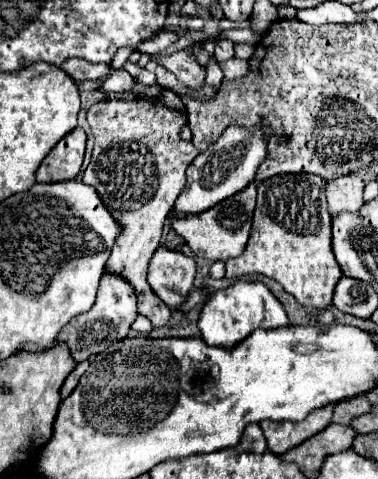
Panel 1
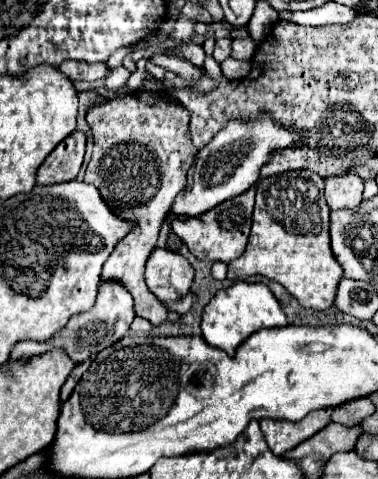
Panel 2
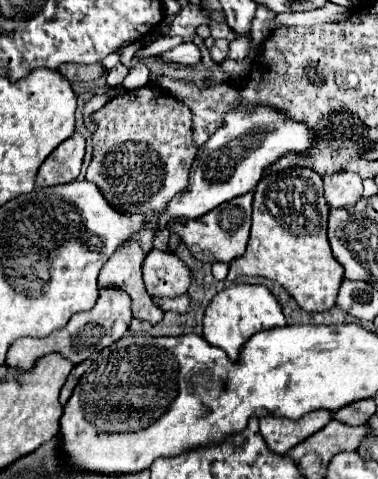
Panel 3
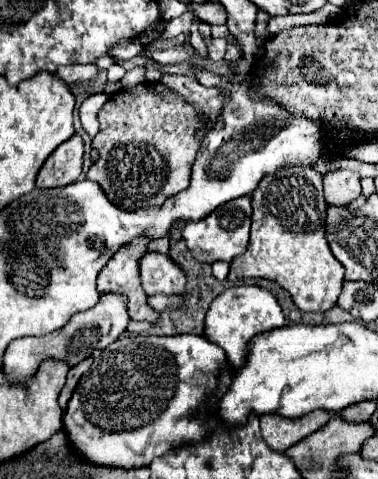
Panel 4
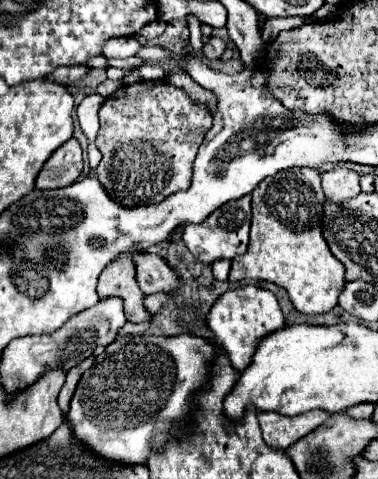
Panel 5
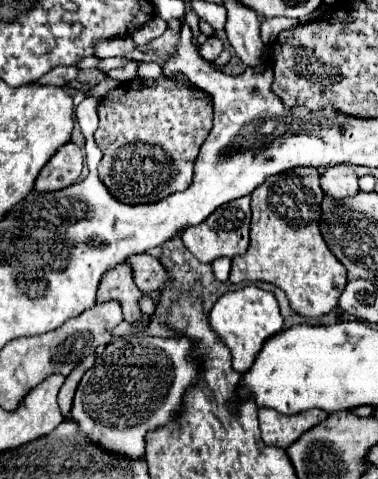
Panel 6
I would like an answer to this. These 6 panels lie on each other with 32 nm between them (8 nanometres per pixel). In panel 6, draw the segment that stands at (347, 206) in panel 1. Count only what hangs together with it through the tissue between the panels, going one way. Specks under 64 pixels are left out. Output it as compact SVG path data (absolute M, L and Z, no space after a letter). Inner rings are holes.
M330 166L324 170L320 182L322 190L336 200L358 192L358 176L352 166Z

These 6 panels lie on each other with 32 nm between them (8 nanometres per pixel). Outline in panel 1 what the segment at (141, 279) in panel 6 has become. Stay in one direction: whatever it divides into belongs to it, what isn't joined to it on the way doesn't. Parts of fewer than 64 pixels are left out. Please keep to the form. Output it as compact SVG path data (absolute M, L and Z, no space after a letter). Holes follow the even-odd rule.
M158 248L148 264L148 284L156 296L176 310L192 290L196 264L182 252Z

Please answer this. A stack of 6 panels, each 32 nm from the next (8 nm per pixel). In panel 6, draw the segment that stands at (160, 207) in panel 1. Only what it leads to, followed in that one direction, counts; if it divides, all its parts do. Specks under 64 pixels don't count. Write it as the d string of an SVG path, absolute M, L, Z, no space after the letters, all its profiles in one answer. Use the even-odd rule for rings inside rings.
M138 76L138 78L130 80L130 82L120 84L112 92L108 92L98 104L98 116L100 116L100 124L98 124L98 130L94 132L94 140L96 140L98 148L104 154L100 164L98 164L98 174L100 174L100 180L106 184L106 188L110 190L110 194L116 196L120 202L126 202L126 204L150 204L150 202L158 202L160 198L170 196L170 194L174 194L178 190L186 190L192 184L194 160L196 160L196 156L200 152L200 146L208 138L208 132L212 130L212 102L210 102L210 98L206 94L196 94L192 90L192 84L178 82L178 80L168 78L168 76L160 76L160 78L140 78ZM122 262L114 270L110 270L102 276L100 286L98 286L98 294L96 294L96 302L116 300L122 306L124 320L136 322L142 316L142 312L138 308L140 296L142 296L142 292L136 288L136 284L132 280L130 266L126 262Z

